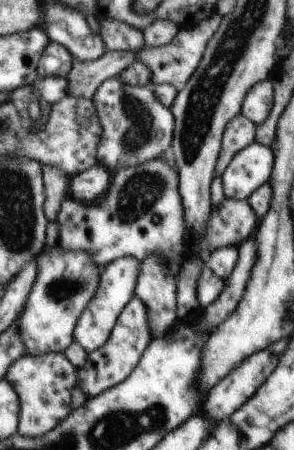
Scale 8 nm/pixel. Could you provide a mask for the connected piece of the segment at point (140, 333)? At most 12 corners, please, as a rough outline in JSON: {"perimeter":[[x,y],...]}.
{"perimeter":[[134,297],[107,343],[89,353],[77,386],[97,397],[123,383],[149,342]]}

